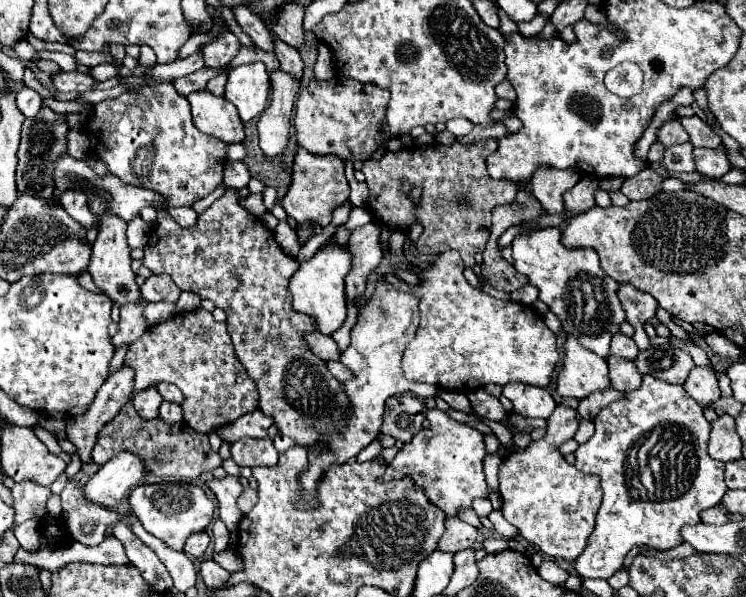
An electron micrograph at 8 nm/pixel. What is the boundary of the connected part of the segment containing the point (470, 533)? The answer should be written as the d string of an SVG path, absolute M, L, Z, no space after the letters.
M455 516L445 522L445 528L447 530L437 544L437 548L443 552L459 552L459 550L471 548L477 540L477 528L465 524L463 520L459 520Z

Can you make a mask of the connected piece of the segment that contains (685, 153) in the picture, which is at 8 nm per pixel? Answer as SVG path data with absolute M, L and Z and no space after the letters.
M683 142L673 148L665 150L663 166L673 172L695 172L695 156L693 156L693 144Z

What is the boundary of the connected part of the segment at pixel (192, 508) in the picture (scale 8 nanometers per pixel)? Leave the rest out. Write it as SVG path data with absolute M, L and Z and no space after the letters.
M167 482L137 486L129 496L129 504L131 504L133 514L145 526L145 530L149 534L165 540L173 550L183 550L187 538L195 532L205 530L209 526L209 522L213 520L213 512L215 512L215 504L207 498L207 494L199 486L187 484L187 482L181 482L181 486L167 484Z

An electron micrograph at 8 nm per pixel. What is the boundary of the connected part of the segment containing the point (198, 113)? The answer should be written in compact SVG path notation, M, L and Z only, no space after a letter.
M209 90L193 92L187 96L187 100L191 104L193 122L201 132L215 136L227 144L237 144L245 140L243 122L231 102L209 94Z

